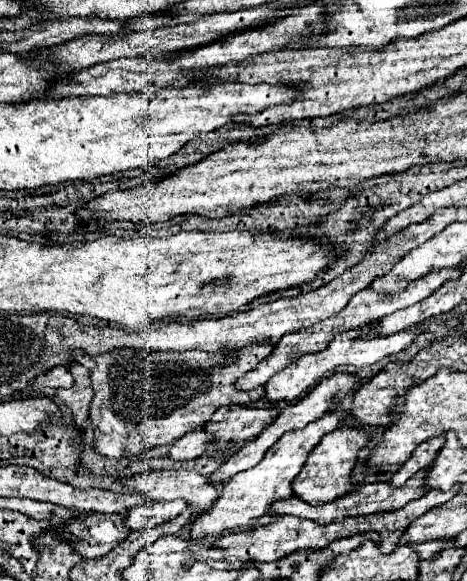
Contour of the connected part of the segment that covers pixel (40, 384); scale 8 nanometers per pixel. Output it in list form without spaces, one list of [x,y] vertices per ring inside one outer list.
[[[54,367],[54,371],[48,371],[46,375],[40,375],[40,377],[36,379],[34,389],[36,389],[36,391],[44,391],[44,389],[48,389],[48,387],[52,387],[52,389],[68,387],[68,389],[70,389],[73,382],[70,367]]]

